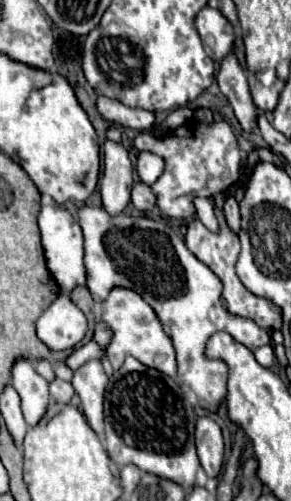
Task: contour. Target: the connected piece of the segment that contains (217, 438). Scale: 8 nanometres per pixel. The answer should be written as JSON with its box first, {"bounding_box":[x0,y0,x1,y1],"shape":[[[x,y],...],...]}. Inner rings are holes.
{"bounding_box":[195,418,223,478],"shape":[[[199,418],[197,430],[195,430],[195,444],[197,444],[197,454],[201,460],[203,470],[207,472],[209,478],[217,478],[223,466],[223,436],[221,428],[211,420],[211,418]]]}

